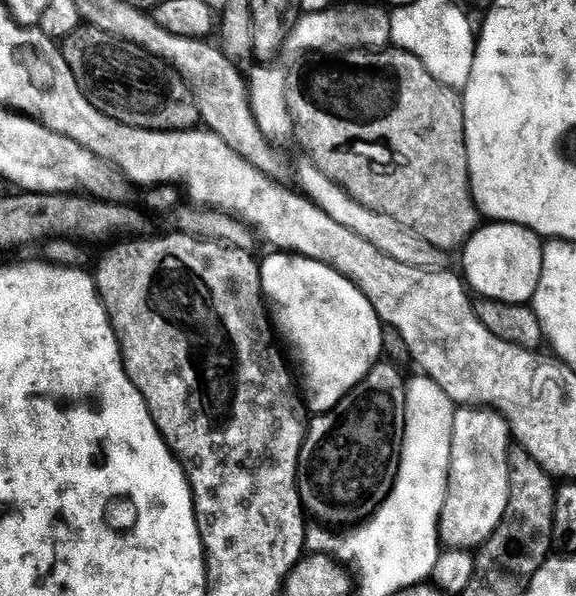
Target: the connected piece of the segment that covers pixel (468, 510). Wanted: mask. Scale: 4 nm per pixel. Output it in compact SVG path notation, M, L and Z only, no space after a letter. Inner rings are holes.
M487 407L457 408L452 420L448 490L440 512L440 540L449 550L479 550L502 523L508 502L509 448L510 430L501 413Z

